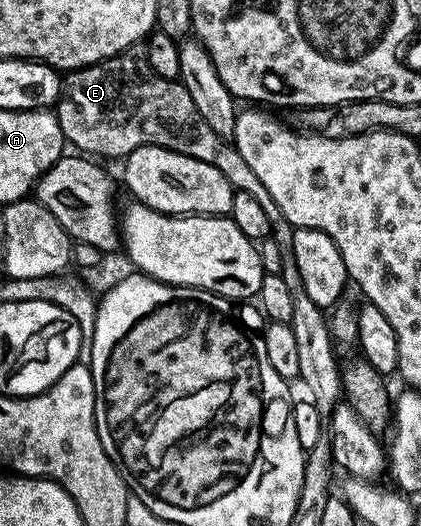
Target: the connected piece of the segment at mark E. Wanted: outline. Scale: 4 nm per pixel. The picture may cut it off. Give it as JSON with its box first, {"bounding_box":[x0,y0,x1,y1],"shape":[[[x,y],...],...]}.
{"bounding_box":[56,48,342,416],"shape":[[[131,48],[91,66],[82,66],[65,75],[62,97],[56,107],[63,139],[75,151],[86,156],[125,160],[141,146],[159,146],[220,168],[235,191],[243,190],[264,207],[272,231],[272,241],[280,248],[281,279],[287,285],[292,300],[292,320],[289,322],[300,347],[298,378],[306,385],[309,401],[323,416],[333,414],[342,393],[342,370],[334,359],[335,343],[330,337],[330,323],[323,307],[312,304],[305,291],[295,256],[294,231],[296,227],[280,212],[280,204],[272,200],[268,188],[260,184],[256,172],[248,168],[244,156],[229,142],[218,138],[211,125],[200,116],[186,87],[173,78],[160,76],[148,64],[145,49]]]}

